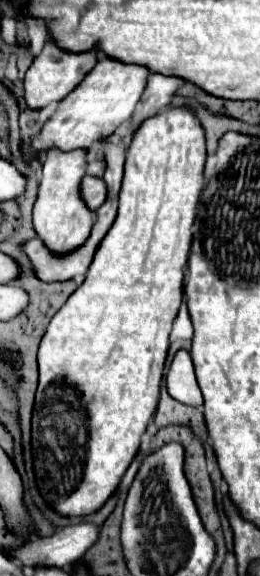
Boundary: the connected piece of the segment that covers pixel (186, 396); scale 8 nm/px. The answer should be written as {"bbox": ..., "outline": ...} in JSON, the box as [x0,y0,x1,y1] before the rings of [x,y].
{"bbox":[167,349,203,405],"outline":[[[179,349],[173,357],[173,363],[167,373],[167,391],[183,405],[203,405],[203,395],[195,377],[193,361],[185,349]]]}

